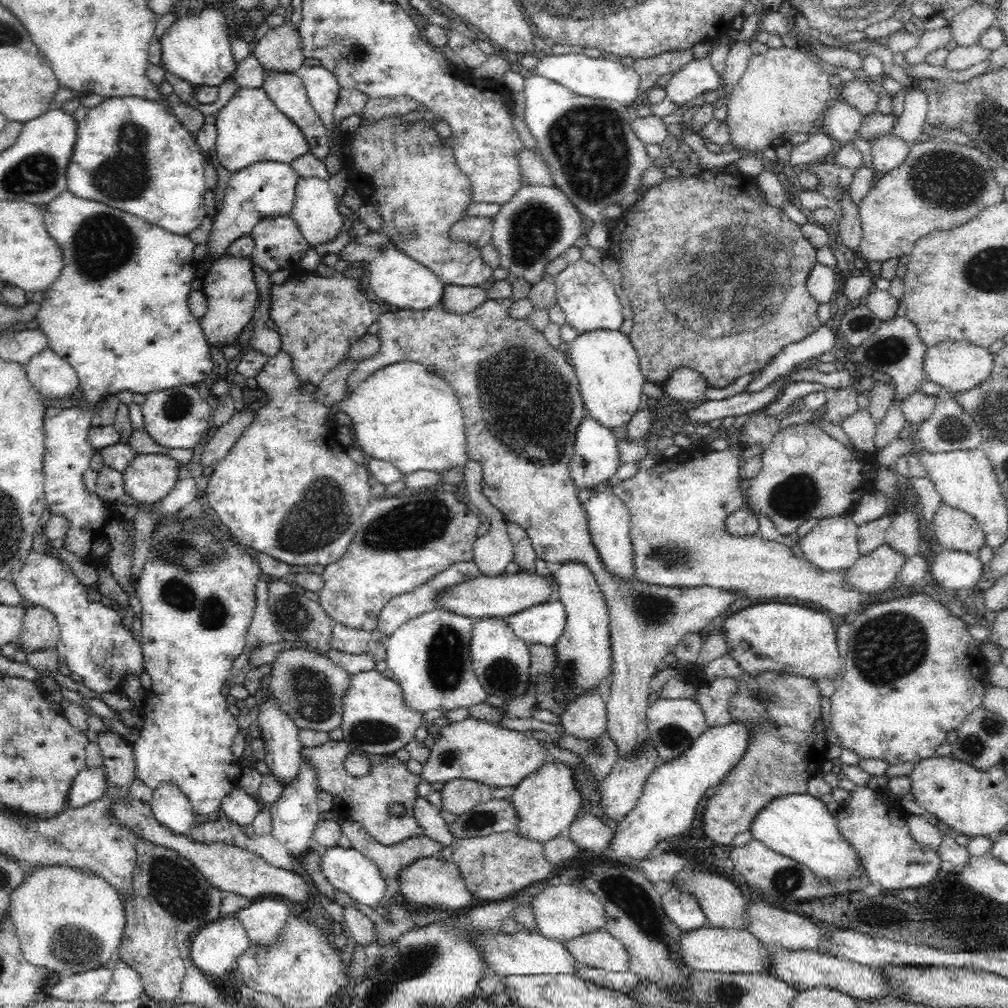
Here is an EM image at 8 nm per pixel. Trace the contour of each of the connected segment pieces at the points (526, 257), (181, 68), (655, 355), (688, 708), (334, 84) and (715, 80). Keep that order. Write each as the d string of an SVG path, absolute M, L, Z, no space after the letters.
M554 184L517 188L515 195L493 216L491 243L496 249L500 268L508 270L508 279L522 278L535 286L546 277L546 266L576 244L584 232L584 222L575 206Z
M204 8L196 15L177 19L159 42L162 68L194 86L220 86L236 71L227 20L218 9Z
M726 170L702 171L695 177L683 177L681 174L673 172L667 181L645 189L645 196L642 196L630 210L626 210L617 219L615 226L609 229L608 256L618 262L623 290L628 295L630 308L634 314L629 339L638 353L641 373L648 382L662 387L672 376L672 372L685 369L699 372L712 388L726 388L741 376L750 373L759 374L768 361L774 358L784 346L800 342L820 328L821 324L817 317L819 303L814 300L813 296L810 296L806 287L808 274L817 262L815 257L817 249L802 236L801 225L791 221L783 209L772 207L766 202L763 192L756 183L755 177L748 177L740 173L731 174Z
M659 698L647 710L647 727L651 743L658 753L660 764L678 759L692 742L711 726L708 725L702 707L697 700Z
M303 65L296 74L307 92L310 104L321 118L327 131L332 134L336 129L332 113L341 89L334 73L322 66Z
M709 54L701 59L694 58L680 71L674 72L665 91L667 97L681 108L698 94L709 90L719 90L722 86L723 79L713 70Z

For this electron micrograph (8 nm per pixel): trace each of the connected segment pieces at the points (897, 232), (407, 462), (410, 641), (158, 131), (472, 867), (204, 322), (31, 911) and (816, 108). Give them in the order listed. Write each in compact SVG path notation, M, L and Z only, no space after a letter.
M926 138L910 148L906 160L874 182L858 205L862 227L862 240L858 251L866 263L884 262L904 254L909 255L916 241L924 235L936 229L953 229L975 217L985 206L1005 201L1003 188L996 182L993 165L977 148Z
M400 361L373 372L360 383L347 399L335 404L335 410L344 414L353 424L354 444L372 458L391 462L404 476L417 470L441 473L449 468L463 466L469 459L465 446L465 422L455 390L428 367L416 361Z
M442 607L434 609L405 623L388 639L385 662L388 674L400 685L404 704L420 714L430 710L449 711L474 704L489 704L470 658L474 620Z
M134 96L105 99L77 123L72 153L67 166L67 190L74 196L129 212L177 235L190 234L202 224L206 216L202 200L208 190L204 178L205 160L195 138L164 103Z
M515 829L490 837L454 838L450 861L458 867L475 898L499 902L533 884L547 881L557 871L558 868L544 858L543 844L537 840L524 840Z
M224 255L205 268L202 291L207 300L207 311L199 318L209 348L224 348L234 344L242 330L250 324L258 299L257 285L250 258Z
M40 866L25 874L22 884L10 894L9 917L18 933L24 959L68 977L110 965L116 958L125 929L126 911L121 896L101 876L69 866Z
M786 47L769 49L766 53L753 54L748 64L746 73L740 78L740 82L732 87L727 101L727 114L725 123L730 131L730 144L744 154L783 146L790 141L795 134L816 131L817 122L828 106L830 97L831 71L821 63L815 64L803 50L789 49Z

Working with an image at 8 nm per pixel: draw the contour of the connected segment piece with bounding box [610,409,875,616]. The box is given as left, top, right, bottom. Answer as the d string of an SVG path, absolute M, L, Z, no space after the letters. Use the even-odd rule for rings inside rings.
M766 410L756 412L742 426L739 444L721 451L690 450L680 451L670 458L661 458L653 468L640 469L635 476L624 480L611 488L616 497L623 500L628 508L631 526L629 530L634 551L633 574L640 582L656 584L663 587L696 588L709 586L726 591L734 591L740 597L755 600L760 597L794 596L798 600L808 600L818 604L820 608L828 608L834 614L844 616L848 612L855 612L863 605L864 600L875 594L862 594L849 588L845 584L845 574L848 568L838 570L820 570L812 563L792 554L788 546L778 544L772 540L762 538L760 534L754 536L732 536L726 530L726 518L736 510L746 507L742 496L738 469L742 452L760 444L768 448L777 432L780 432L781 416L770 416Z

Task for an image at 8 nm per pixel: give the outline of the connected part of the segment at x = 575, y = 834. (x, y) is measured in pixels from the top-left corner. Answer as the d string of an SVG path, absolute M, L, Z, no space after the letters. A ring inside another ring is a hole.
M590 813L579 819L576 817L568 828L571 842L582 850L592 850L592 852L606 850L614 831L613 824L603 822Z

